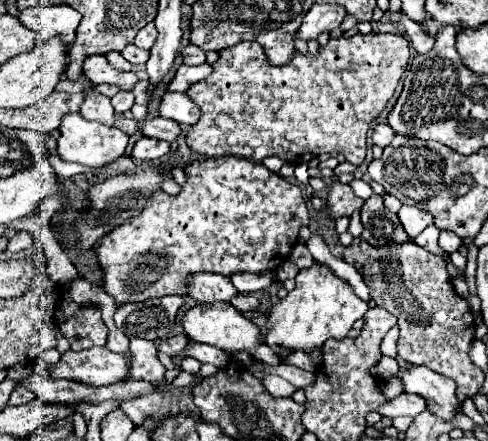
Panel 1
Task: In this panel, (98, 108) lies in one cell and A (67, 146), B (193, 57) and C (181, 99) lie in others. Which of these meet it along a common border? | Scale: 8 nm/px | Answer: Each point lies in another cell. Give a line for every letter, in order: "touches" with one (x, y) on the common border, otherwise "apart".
A: touches (95, 121)
B: apart
C: apart

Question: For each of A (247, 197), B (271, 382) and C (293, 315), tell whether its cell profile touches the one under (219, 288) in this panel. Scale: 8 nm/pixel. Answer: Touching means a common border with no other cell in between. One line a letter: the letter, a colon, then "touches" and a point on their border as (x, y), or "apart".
A: touches (205, 272)
B: apart
C: apart

